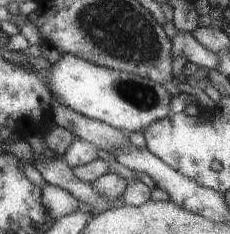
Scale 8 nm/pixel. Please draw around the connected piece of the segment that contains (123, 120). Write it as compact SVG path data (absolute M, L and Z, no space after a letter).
M68 53L59 56L44 74L56 101L60 99L72 111L127 134L141 132L151 123L166 117L171 97L162 85L127 72L94 66Z

